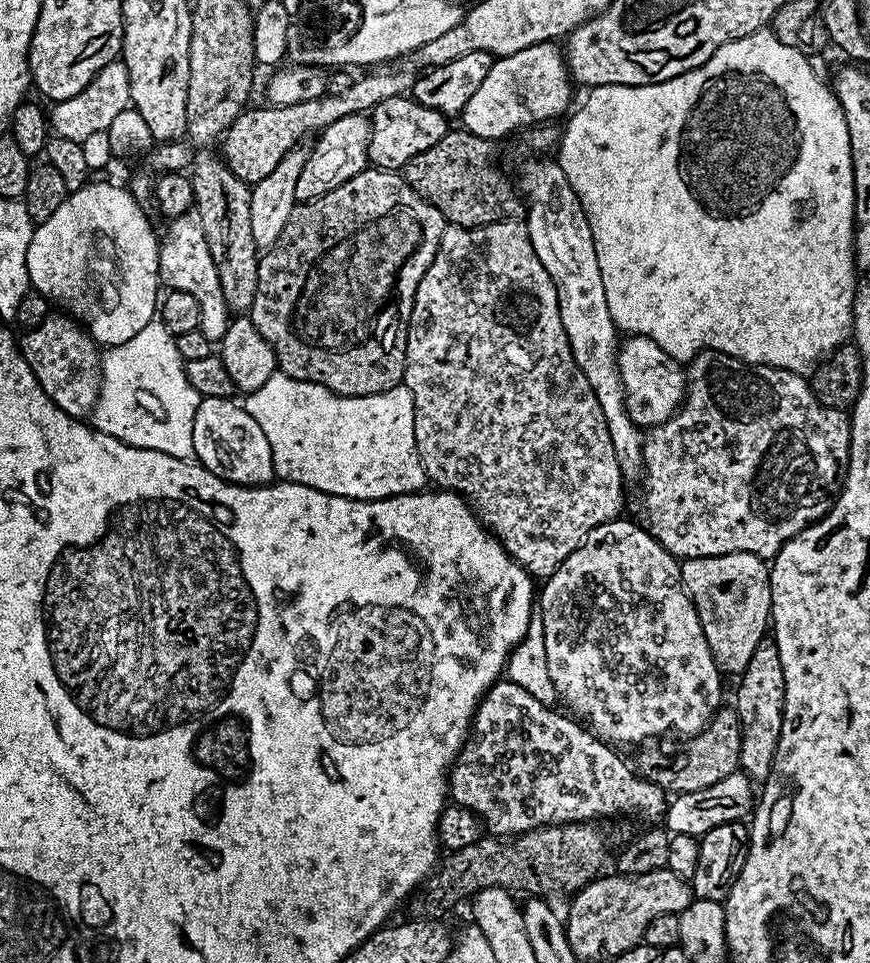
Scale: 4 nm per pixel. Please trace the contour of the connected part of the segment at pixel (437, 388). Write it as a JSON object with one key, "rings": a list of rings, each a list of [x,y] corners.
{"rings":[[[523,219],[499,220],[493,224],[483,224],[477,228],[458,228],[455,226],[445,227],[440,245],[436,251],[436,257],[432,265],[426,270],[426,274],[422,278],[422,282],[416,291],[414,298],[414,306],[412,307],[412,317],[408,323],[408,349],[406,350],[406,366],[404,367],[404,385],[410,390],[410,394],[414,398],[414,406],[416,407],[416,421],[414,422],[414,438],[418,446],[418,458],[424,467],[424,475],[429,481],[432,480],[437,489],[445,492],[456,492],[463,500],[468,501],[468,507],[471,508],[477,520],[500,541],[508,555],[528,571],[529,576],[533,578],[547,578],[554,574],[554,570],[566,558],[570,558],[570,554],[574,554],[574,550],[578,550],[583,544],[586,534],[590,534],[590,530],[594,530],[598,526],[602,526],[606,522],[617,519],[621,515],[620,512],[624,508],[624,484],[626,478],[620,473],[618,466],[618,458],[614,454],[614,442],[610,442],[610,430],[604,421],[602,414],[602,406],[598,406],[598,398],[594,398],[594,390],[590,390],[590,382],[586,382],[586,374],[582,374],[582,370],[578,370],[578,366],[574,362],[574,354],[570,350],[570,342],[566,338],[566,330],[562,328],[562,318],[558,310],[558,290],[554,286],[554,282],[550,278],[550,274],[546,274],[546,266],[542,266],[542,262],[538,262],[538,258],[534,254],[534,246],[532,239],[528,233],[528,225]]]}

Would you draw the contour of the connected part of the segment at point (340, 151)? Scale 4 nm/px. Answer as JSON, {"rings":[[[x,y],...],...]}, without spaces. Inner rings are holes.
{"rings":[[[352,114],[330,124],[319,136],[315,146],[308,153],[306,164],[302,168],[301,177],[295,187],[297,203],[308,203],[316,200],[322,194],[336,189],[342,182],[348,181],[367,167],[368,148],[371,132],[369,119],[362,114]]]}

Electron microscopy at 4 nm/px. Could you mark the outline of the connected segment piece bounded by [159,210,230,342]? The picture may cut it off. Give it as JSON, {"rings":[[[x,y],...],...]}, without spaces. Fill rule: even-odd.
{"rings":[[[195,210],[175,217],[171,221],[168,233],[163,233],[160,245],[160,278],[169,289],[186,290],[186,294],[194,294],[198,306],[202,306],[202,318],[199,330],[213,342],[218,342],[228,329],[230,313],[228,303],[222,294],[222,282],[218,282],[218,270],[214,266],[214,258],[210,258],[210,246],[206,242],[206,234],[202,230],[202,222]]]}

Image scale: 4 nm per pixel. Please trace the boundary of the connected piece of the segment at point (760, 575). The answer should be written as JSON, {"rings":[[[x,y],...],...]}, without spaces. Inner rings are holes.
{"rings":[[[749,552],[700,556],[687,561],[686,591],[702,622],[702,630],[706,634],[712,657],[716,659],[716,667],[725,673],[743,672],[758,642],[769,631],[772,610],[769,571],[769,565],[761,557]]]}

